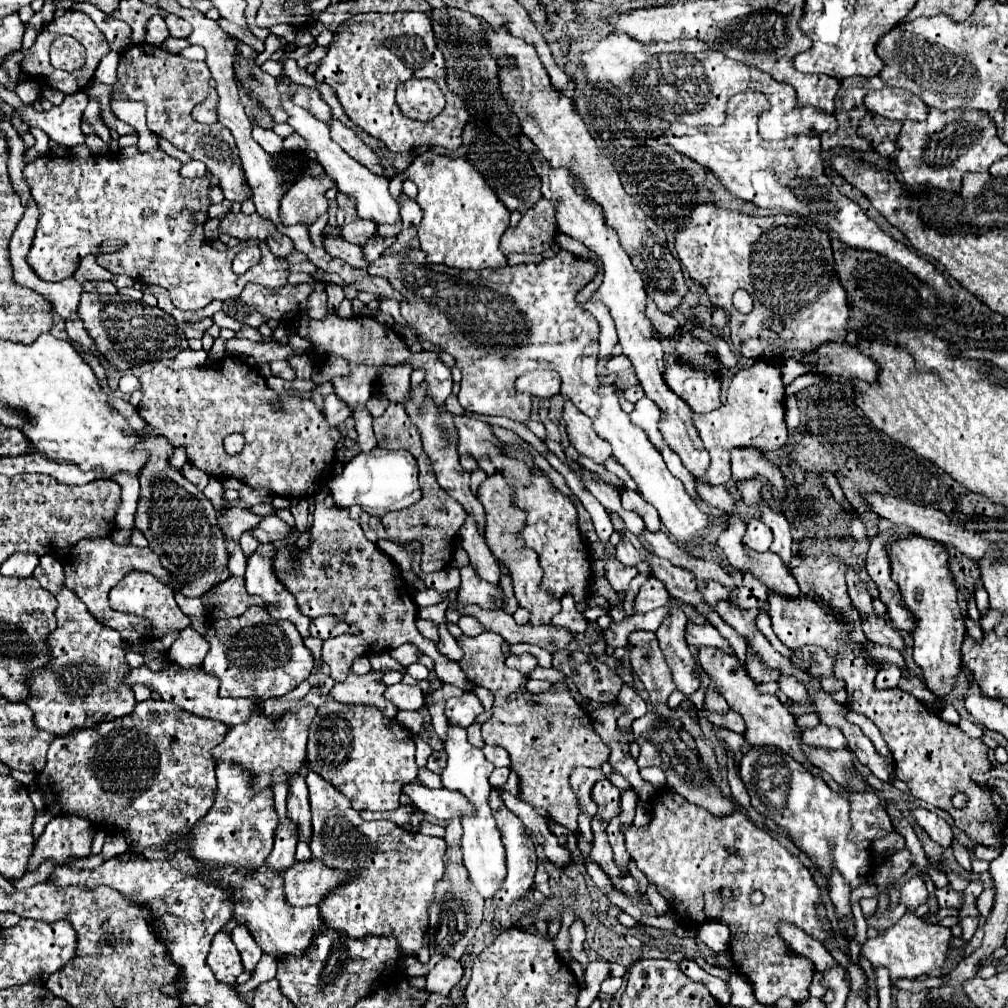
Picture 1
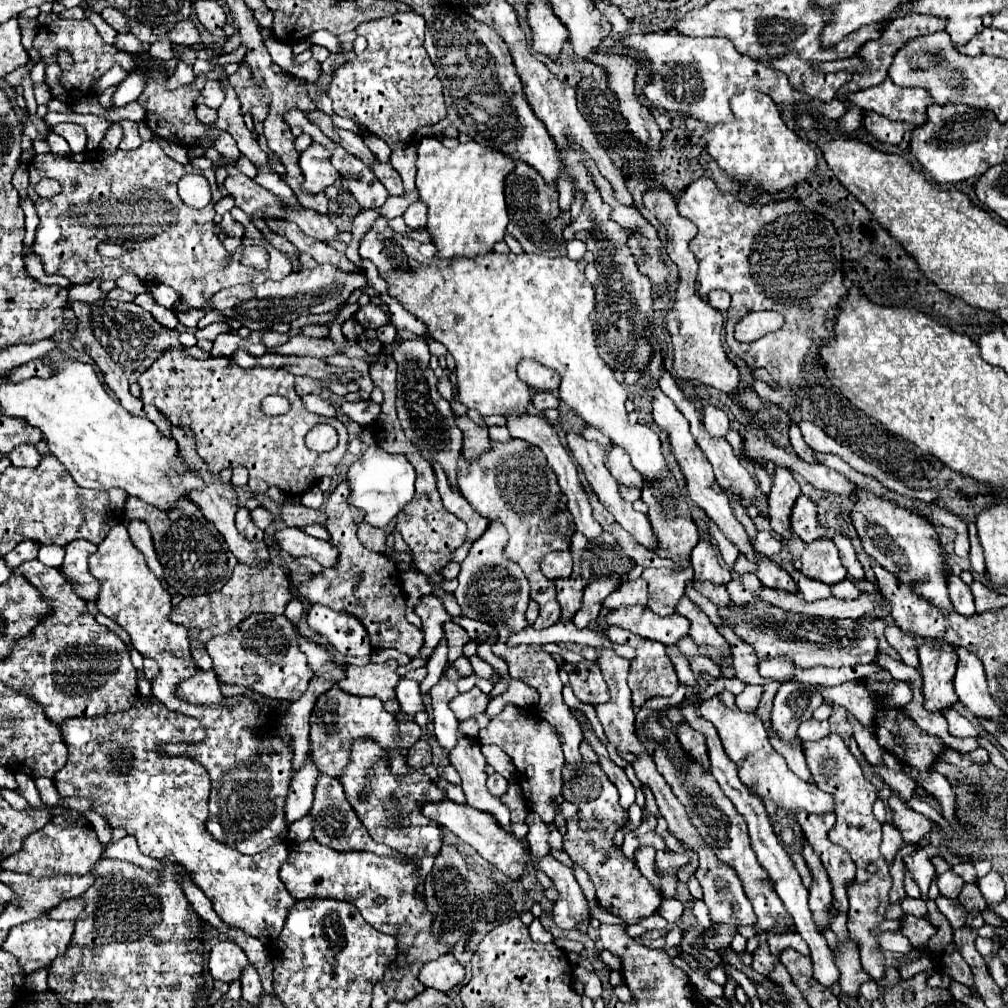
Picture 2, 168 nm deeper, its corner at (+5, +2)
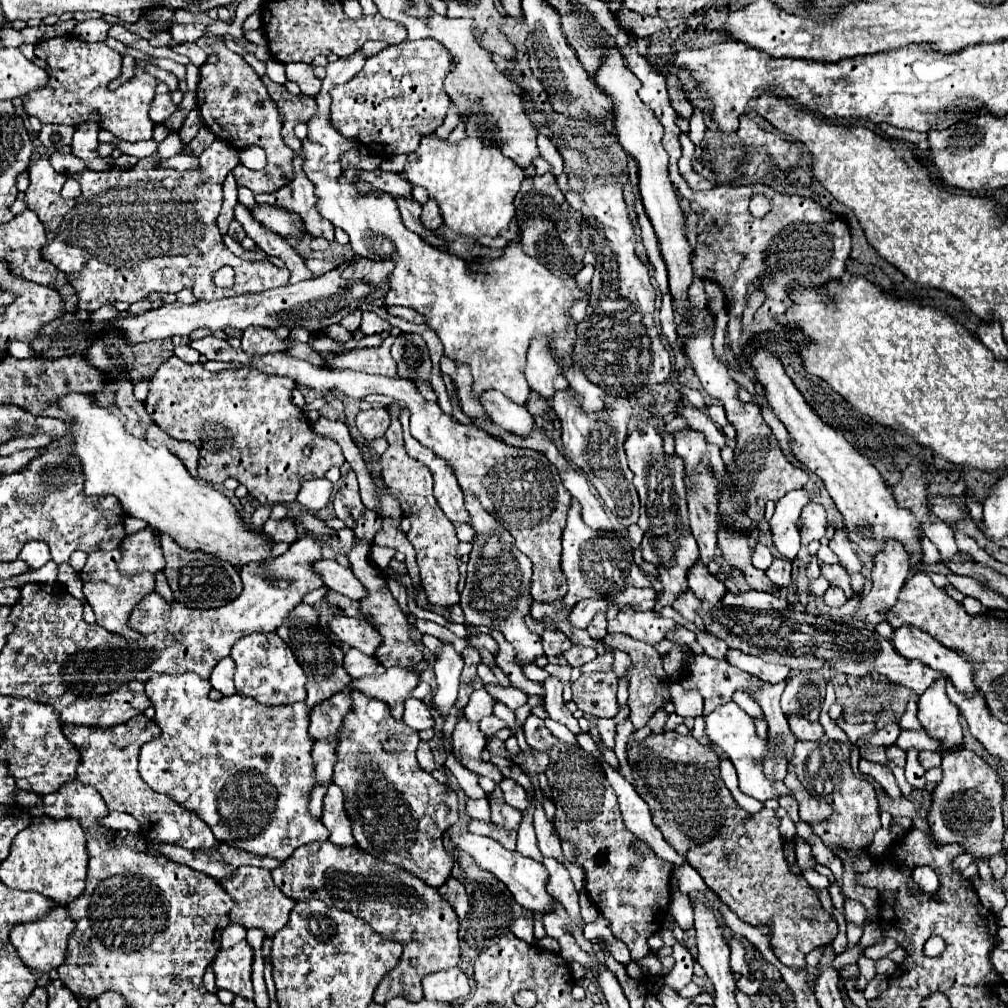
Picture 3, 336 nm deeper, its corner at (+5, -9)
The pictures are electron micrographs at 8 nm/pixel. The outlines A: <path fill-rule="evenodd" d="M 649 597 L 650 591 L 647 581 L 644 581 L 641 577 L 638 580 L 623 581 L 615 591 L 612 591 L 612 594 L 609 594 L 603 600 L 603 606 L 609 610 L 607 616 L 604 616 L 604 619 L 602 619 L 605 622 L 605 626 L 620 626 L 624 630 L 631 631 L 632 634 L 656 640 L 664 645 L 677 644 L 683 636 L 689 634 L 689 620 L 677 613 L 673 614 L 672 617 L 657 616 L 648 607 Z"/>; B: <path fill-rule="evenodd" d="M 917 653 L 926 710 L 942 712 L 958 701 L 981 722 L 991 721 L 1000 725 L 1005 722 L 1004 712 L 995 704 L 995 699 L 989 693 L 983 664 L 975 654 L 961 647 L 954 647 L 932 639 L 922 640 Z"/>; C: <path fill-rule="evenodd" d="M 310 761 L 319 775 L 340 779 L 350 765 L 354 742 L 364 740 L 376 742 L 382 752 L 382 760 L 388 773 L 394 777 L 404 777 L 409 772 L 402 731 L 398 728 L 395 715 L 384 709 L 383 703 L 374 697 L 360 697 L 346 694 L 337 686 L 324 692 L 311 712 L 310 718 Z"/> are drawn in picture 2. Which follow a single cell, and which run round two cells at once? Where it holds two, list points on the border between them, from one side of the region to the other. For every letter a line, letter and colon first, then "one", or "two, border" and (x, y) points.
A: two, border (647, 607), (636, 604), (621, 605), (609, 611)
B: two, border (955, 647), (957, 663), (953, 678), (953, 688), (958, 700)
C: one

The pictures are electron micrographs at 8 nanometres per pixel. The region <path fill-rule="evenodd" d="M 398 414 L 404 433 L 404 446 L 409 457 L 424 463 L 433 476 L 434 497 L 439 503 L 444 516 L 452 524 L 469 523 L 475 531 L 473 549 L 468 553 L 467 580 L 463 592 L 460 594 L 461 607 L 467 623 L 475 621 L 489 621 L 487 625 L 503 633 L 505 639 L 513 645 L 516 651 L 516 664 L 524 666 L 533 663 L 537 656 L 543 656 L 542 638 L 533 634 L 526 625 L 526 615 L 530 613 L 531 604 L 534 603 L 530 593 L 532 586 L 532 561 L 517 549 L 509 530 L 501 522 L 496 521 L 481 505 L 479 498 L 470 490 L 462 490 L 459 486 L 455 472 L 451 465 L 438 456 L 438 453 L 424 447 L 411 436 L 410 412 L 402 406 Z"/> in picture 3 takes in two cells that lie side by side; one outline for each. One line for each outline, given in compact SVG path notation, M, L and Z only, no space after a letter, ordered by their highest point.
M402 406L398 414L404 433L404 446L409 457L424 463L433 476L434 497L439 503L444 516L447 516L452 524L468 523L468 513L464 508L464 490L459 486L455 472L451 465L438 456L438 453L424 447L411 436L410 412Z
M464 490L464 508L468 513L468 523L475 531L473 549L468 553L467 580L460 594L461 607L467 623L489 621L487 625L503 633L505 639L516 651L516 664L524 666L533 663L537 656L543 656L542 638L533 634L526 625L526 615L534 603L530 593L532 586L532 561L517 549L509 530L496 521L481 505L479 498L470 490Z

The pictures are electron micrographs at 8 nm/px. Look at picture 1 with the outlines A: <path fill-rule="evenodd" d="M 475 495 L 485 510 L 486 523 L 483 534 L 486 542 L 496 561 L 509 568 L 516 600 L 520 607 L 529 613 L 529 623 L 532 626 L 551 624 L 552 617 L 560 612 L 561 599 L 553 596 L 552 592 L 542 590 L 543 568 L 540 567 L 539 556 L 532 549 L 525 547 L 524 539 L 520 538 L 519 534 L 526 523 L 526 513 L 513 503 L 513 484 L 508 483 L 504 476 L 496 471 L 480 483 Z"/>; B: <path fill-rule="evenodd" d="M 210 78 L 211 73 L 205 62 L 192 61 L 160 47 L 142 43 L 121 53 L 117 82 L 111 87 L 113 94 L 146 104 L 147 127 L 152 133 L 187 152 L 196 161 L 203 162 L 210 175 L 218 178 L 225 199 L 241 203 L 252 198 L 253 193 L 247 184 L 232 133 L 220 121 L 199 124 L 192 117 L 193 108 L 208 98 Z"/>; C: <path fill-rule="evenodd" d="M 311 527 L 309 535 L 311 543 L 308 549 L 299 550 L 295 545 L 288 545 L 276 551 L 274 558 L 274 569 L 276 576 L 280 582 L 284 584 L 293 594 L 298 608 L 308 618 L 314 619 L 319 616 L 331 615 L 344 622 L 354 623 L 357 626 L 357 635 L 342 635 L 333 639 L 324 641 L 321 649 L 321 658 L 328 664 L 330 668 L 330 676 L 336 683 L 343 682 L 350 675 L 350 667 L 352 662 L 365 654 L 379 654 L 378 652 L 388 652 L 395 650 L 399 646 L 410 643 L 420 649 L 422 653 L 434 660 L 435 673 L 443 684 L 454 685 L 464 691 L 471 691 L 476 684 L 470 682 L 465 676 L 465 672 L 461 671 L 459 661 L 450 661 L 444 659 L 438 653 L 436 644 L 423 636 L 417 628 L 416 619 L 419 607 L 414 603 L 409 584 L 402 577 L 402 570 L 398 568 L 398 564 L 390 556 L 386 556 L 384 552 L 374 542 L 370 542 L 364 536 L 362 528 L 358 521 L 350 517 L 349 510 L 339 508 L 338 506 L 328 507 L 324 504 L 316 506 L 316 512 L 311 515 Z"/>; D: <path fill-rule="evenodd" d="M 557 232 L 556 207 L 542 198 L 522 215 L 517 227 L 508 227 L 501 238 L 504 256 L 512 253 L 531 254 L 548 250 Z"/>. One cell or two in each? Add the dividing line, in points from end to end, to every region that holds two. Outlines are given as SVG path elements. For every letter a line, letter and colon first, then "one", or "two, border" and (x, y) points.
A: one
B: one
C: one
D: one

